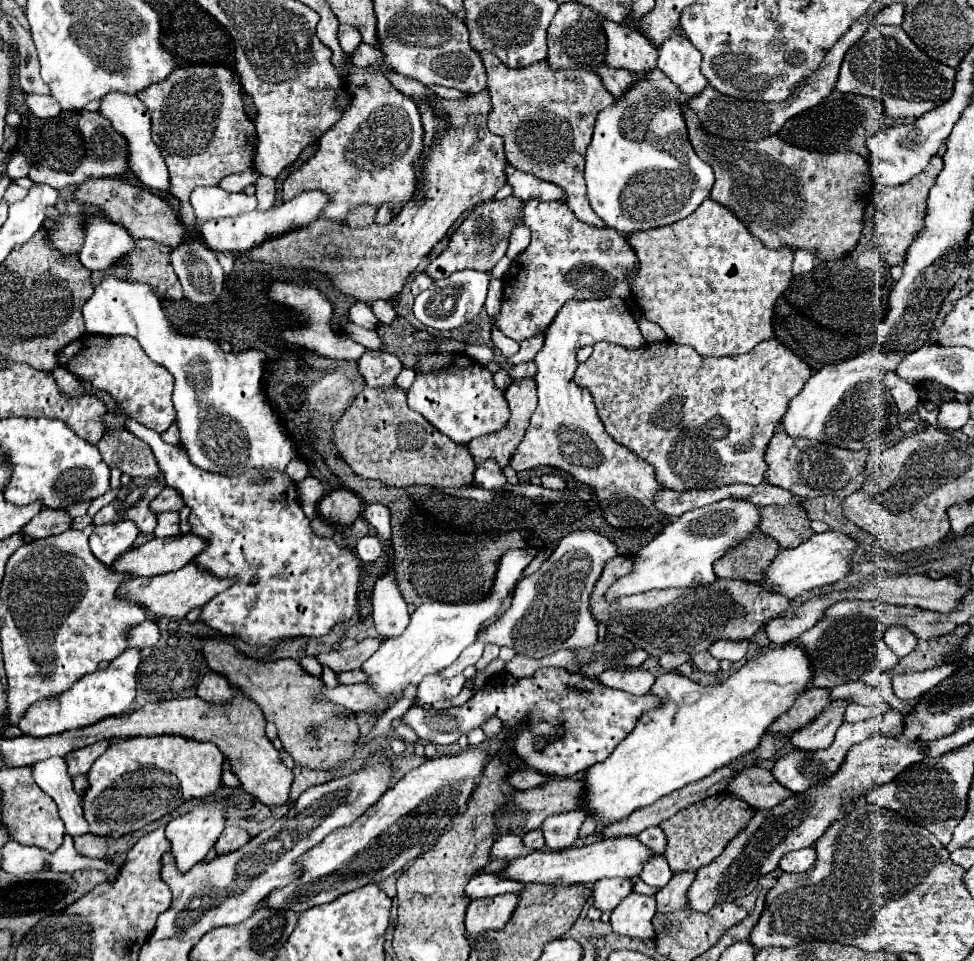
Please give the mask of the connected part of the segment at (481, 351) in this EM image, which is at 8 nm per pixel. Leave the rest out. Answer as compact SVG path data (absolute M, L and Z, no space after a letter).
M469 346L469 348L465 348L465 354L481 364L493 360L493 348L487 348L487 346Z

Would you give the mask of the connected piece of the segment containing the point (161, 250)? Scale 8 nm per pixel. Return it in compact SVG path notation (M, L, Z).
M141 240L141 248L121 264L117 276L129 276L129 280L145 280L161 298L183 298L181 284L169 264L169 248L159 246L153 240Z

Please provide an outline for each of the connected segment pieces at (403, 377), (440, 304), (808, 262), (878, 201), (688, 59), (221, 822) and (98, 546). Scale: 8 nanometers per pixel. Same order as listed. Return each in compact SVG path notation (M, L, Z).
M403 370L403 372L397 376L395 386L401 388L403 392L407 392L407 388L413 384L413 380L415 380L415 372L413 372L413 370Z
M504 256L491 270L491 274L489 272L477 272L477 270L461 270L461 272L451 274L449 278L433 282L431 288L423 290L415 298L415 304L413 304L415 318L423 326L433 328L433 330L453 330L453 328L459 328L459 326L471 322L473 318L477 318L477 314L481 312L481 308L485 304L489 280L491 278L502 279L511 266L511 262L507 256Z
M795 250L795 260L793 260L793 274L807 274L815 268L815 256L805 250Z
M935 156L929 166L917 174L915 178L911 178L905 184L899 186L879 186L877 194L875 194L875 226L873 226L873 246L877 248L879 256L889 264L889 266L901 266L905 262L907 256L907 248L913 244L913 240L917 238L917 234L923 230L923 218L925 218L925 210L927 210L927 196L929 190L935 184L935 178L939 176L939 172L943 170L943 160L939 156Z
M675 34L659 46L657 68L661 68L685 96L693 96L707 86L701 76L701 52L687 40L685 34Z
M219 798L215 802L203 802L199 806L195 806L189 814L173 818L167 828L165 828L165 838L171 842L171 854L175 858L175 866L179 872L187 872L189 868L193 868L193 864L201 862L207 852L213 848L213 844L217 842L219 834L225 828L225 806L227 800Z
M125 520L117 524L95 526L93 534L89 536L89 547L99 562L111 566L113 560L121 556L121 552L127 552L133 546L135 538L137 538L137 526Z

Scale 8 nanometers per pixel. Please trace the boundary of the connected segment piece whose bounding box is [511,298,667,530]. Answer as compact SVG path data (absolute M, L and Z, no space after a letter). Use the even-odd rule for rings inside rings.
M567 300L561 312L553 318L545 332L545 344L535 356L537 364L537 396L539 404L531 416L531 424L525 432L523 444L519 444L511 468L523 472L547 464L551 468L565 470L577 482L591 486L597 494L597 502L603 510L603 518L613 528L647 530L655 524L665 524L665 514L655 508L657 492L665 490L657 482L651 464L641 460L629 448L617 444L603 428L597 410L593 408L591 394L573 382L577 368L577 350L595 342L613 342L623 348L643 346L645 340L633 320L625 300Z

